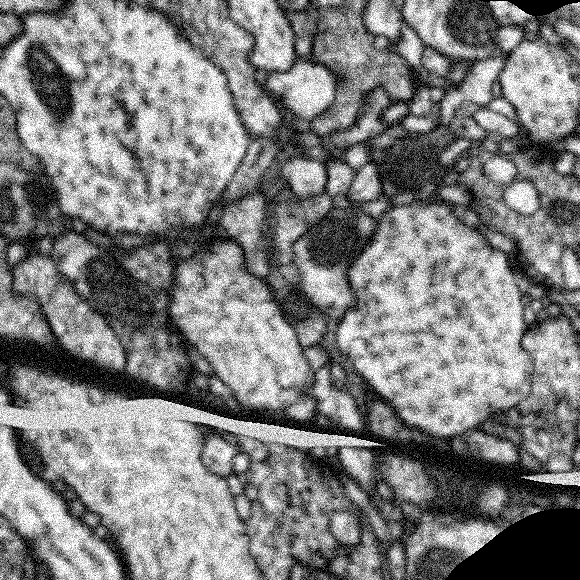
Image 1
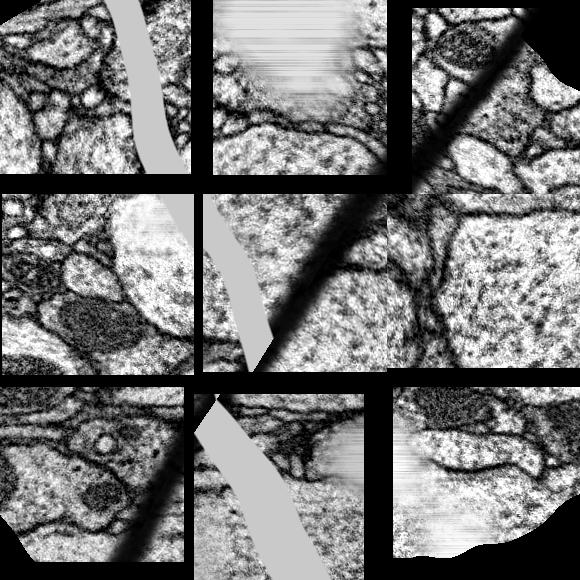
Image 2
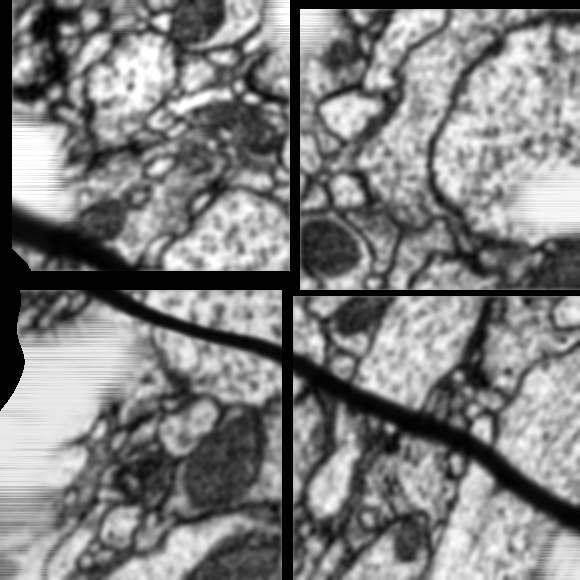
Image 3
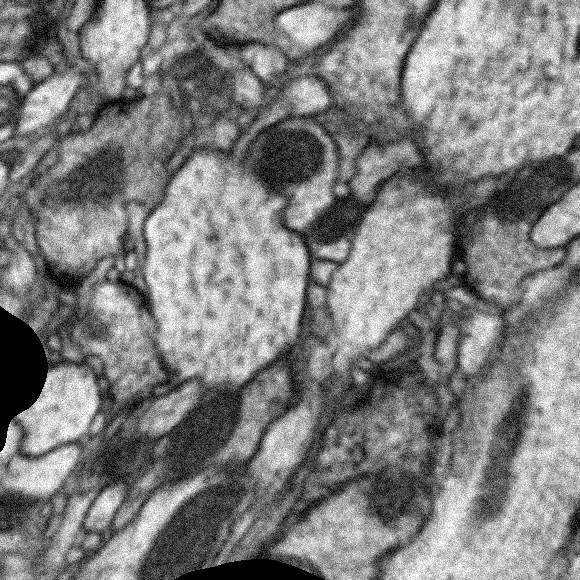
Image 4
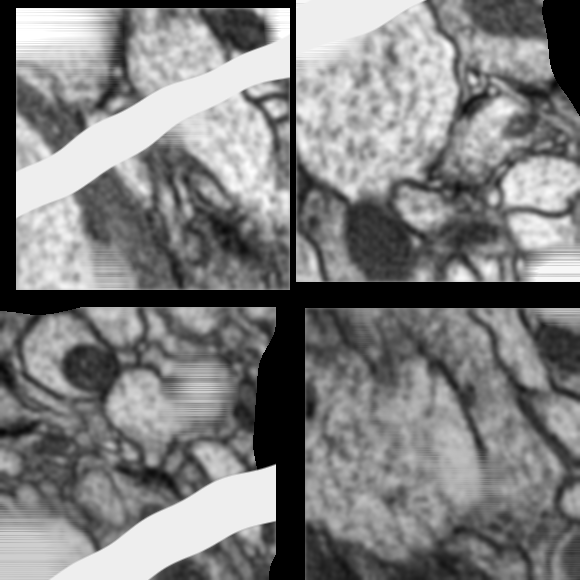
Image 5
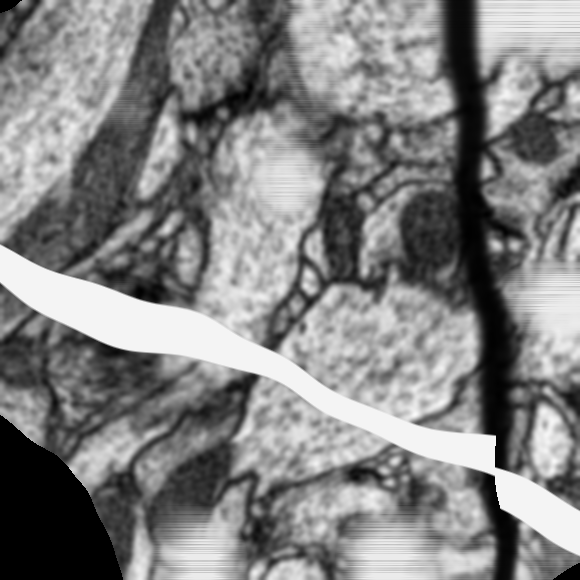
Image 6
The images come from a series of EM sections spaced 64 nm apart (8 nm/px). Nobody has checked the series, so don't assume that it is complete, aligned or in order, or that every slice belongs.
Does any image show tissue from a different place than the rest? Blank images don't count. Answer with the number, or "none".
none

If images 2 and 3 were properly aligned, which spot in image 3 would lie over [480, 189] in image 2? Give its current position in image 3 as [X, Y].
[372, 130]

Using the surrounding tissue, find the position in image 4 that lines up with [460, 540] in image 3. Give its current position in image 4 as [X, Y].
[465, 508]

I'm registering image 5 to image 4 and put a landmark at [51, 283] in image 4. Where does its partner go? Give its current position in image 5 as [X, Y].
[555, 96]

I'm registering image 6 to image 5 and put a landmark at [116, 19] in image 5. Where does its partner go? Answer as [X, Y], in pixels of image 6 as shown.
[265, 85]

